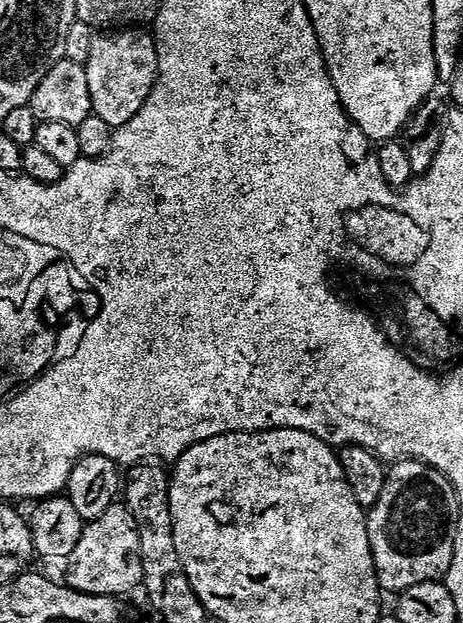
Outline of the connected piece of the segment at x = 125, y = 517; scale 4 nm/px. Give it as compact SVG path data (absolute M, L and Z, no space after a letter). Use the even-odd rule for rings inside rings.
M115 502L99 518L88 521L74 553L67 559L69 566L68 587L83 594L99 594L125 598L128 592L142 587L143 558L139 554L139 532L135 518L124 503Z

